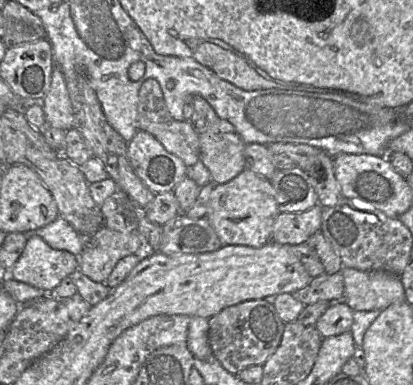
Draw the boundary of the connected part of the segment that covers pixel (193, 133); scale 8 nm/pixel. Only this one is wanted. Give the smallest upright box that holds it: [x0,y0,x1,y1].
[137,79,200,168]

